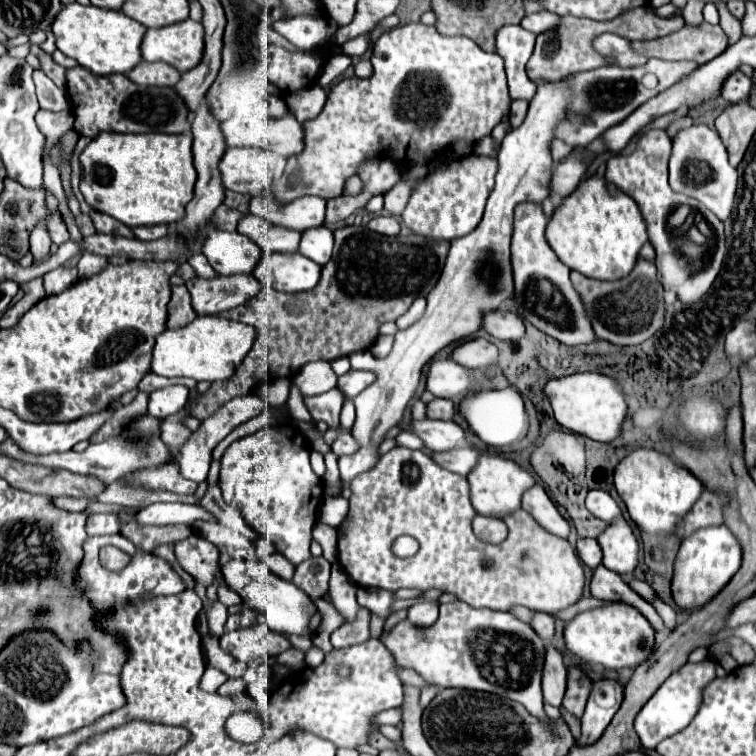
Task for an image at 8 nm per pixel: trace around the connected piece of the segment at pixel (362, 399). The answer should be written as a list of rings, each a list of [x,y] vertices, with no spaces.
[[[568,80],[538,84],[538,90],[530,100],[526,120],[520,128],[510,130],[502,140],[498,152],[500,170],[496,176],[496,186],[486,204],[484,218],[474,232],[452,240],[452,248],[448,252],[440,280],[434,286],[434,290],[426,296],[428,306],[424,316],[410,328],[400,330],[396,334],[390,358],[378,360],[368,350],[354,352],[348,356],[352,368],[374,372],[376,382],[354,398],[356,422],[352,428],[352,436],[358,440],[360,448],[352,456],[342,456],[338,460],[340,478],[346,484],[350,484],[358,474],[368,472],[378,464],[380,444],[384,442],[390,428],[402,422],[404,412],[412,406],[412,400],[416,398],[422,368],[452,342],[476,334],[482,328],[482,318],[486,312],[500,310],[506,306],[508,300],[514,298],[514,280],[510,266],[510,236],[514,208],[524,200],[538,202],[550,196],[554,174],[550,142],[556,138],[556,126],[560,126],[560,122],[564,122],[568,116],[572,96],[574,94],[570,90]]]

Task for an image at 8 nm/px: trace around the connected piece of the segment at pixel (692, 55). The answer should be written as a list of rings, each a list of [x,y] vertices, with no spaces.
[[[702,22],[698,26],[682,26],[682,30],[646,42],[632,42],[632,50],[646,60],[660,58],[668,62],[690,60],[698,66],[710,62],[728,48],[728,36],[720,26]]]

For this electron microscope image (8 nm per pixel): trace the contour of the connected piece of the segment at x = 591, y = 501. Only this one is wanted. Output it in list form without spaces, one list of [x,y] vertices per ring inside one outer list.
[[[590,490],[586,498],[586,508],[600,520],[612,522],[616,516],[620,516],[620,508],[616,500],[606,490]]]

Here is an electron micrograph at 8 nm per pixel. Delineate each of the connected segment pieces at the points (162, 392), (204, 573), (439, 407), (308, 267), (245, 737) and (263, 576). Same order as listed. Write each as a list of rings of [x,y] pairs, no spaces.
[[[172,384],[150,394],[148,414],[156,418],[164,418],[184,408],[186,402],[188,402],[188,388],[182,384]]]
[[[198,534],[184,538],[174,546],[180,566],[202,584],[210,586],[218,572],[218,548]]]
[[[436,398],[434,402],[428,404],[428,418],[436,418],[436,420],[452,420],[454,418],[454,404],[452,400],[442,400]]]
[[[262,254],[262,260],[258,262],[254,276],[262,282],[262,274],[264,274],[266,280],[272,282],[274,290],[286,292],[286,294],[296,294],[296,292],[312,290],[320,280],[320,270],[322,268],[316,262],[312,262],[310,258],[306,258],[302,254]]]
[[[234,712],[226,722],[226,732],[240,742],[256,742],[262,738],[266,722],[256,712]]]
[[[230,560],[226,566],[222,566],[222,574],[224,574],[226,584],[234,592],[240,594],[242,602],[248,608],[264,614],[270,630],[274,630],[278,634],[310,636],[310,618],[312,618],[310,604],[312,604],[312,600],[304,590],[300,590],[292,582],[282,580],[276,574],[272,574],[270,568],[260,560]]]

